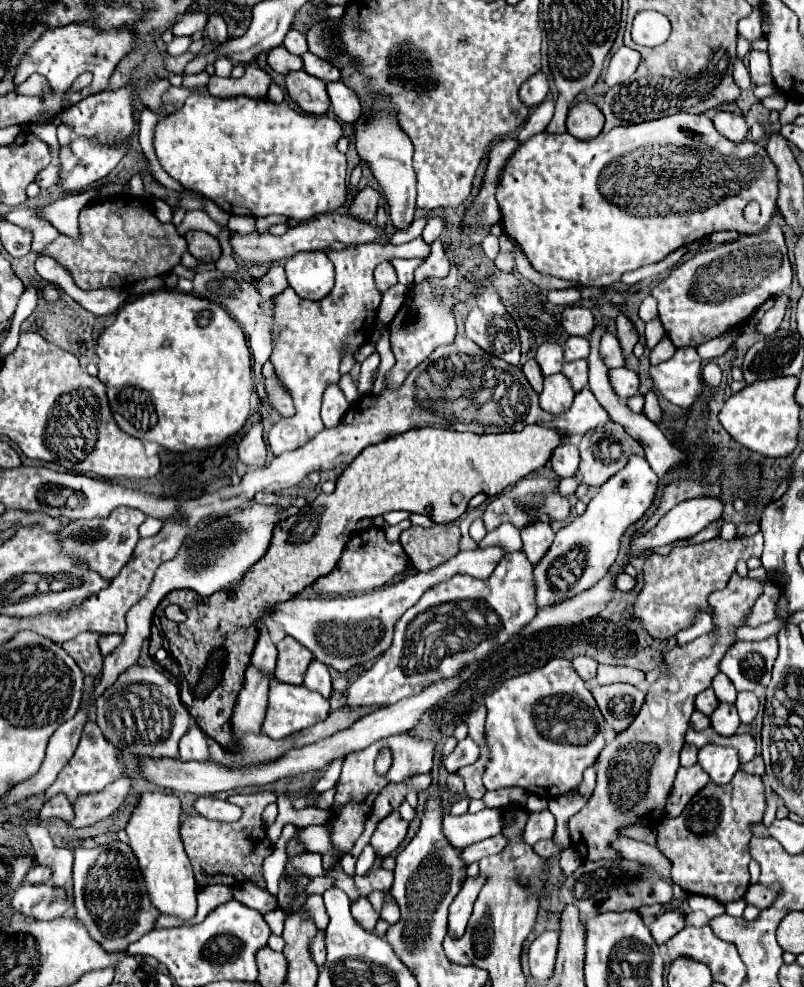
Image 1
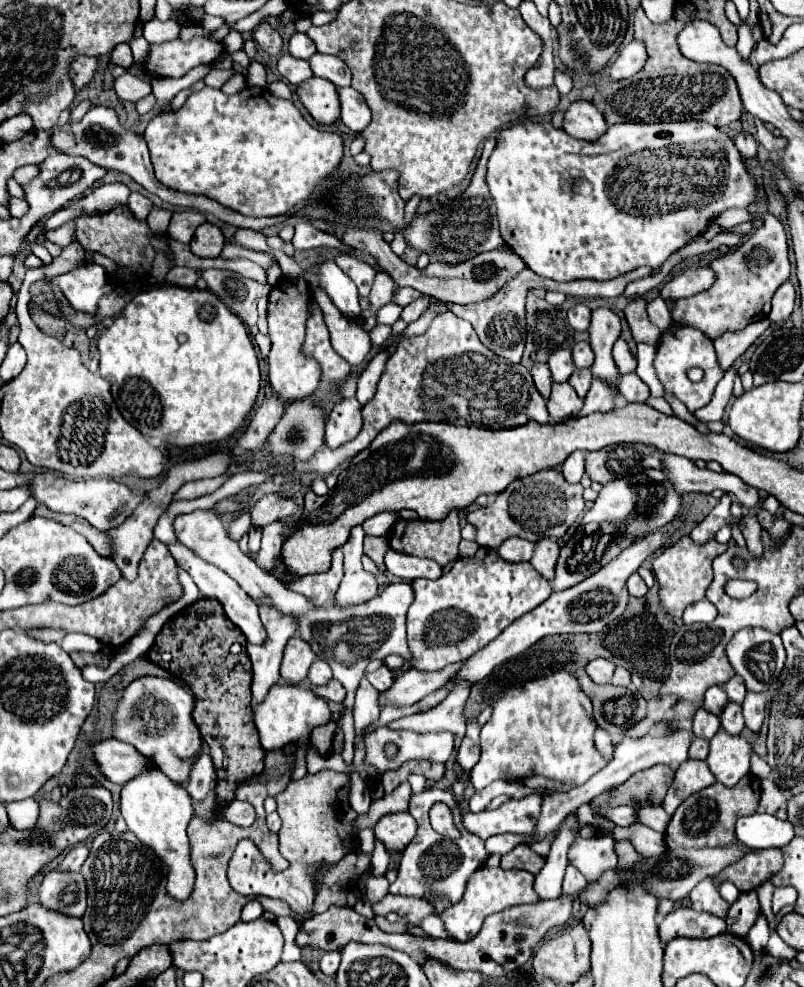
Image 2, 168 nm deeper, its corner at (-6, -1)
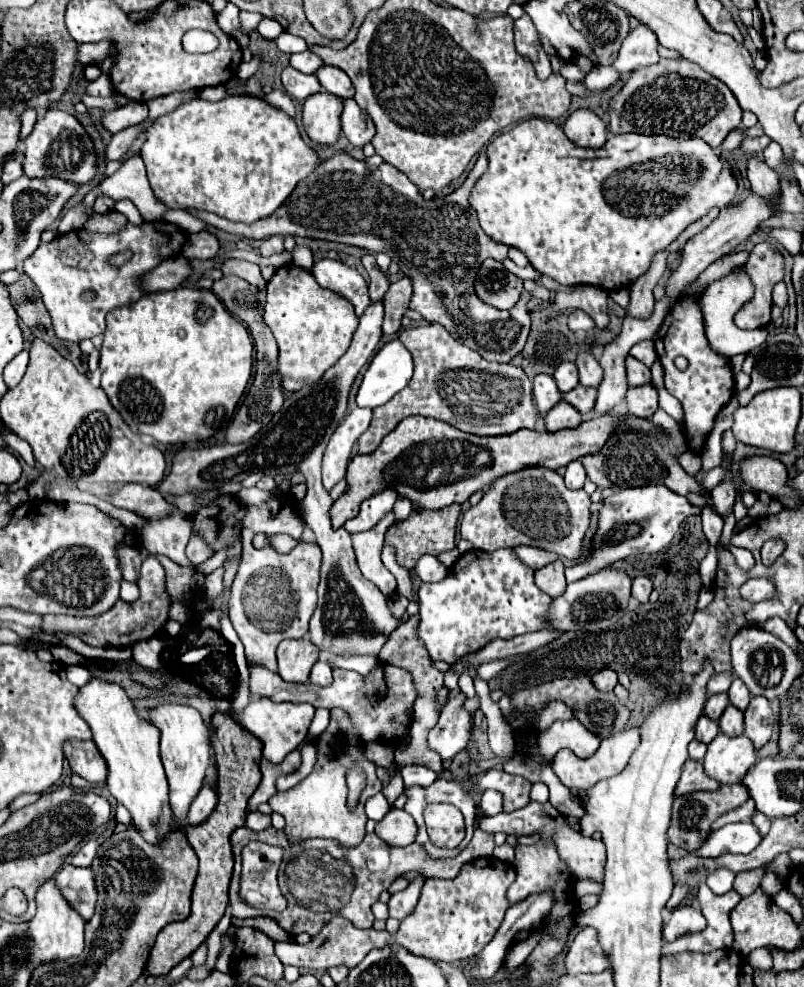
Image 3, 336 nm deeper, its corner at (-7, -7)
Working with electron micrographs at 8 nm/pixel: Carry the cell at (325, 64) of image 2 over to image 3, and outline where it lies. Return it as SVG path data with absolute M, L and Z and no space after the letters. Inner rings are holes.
M322 65L318 71L316 71L316 77L322 85L324 91L336 95L336 97L342 97L342 99L348 99L354 95L354 87L352 87L352 81L346 73L342 73L338 67L332 67L332 65Z

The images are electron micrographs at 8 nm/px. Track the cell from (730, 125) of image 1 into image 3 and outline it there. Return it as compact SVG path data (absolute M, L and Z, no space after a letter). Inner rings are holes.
M758 157L748 159L748 181L752 191L762 197L772 197L778 193L778 175Z

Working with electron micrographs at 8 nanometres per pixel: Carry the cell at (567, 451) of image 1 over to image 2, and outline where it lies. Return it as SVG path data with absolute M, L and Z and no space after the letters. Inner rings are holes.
M575 451L571 453L565 463L563 463L563 477L569 481L569 483L579 483L583 473L585 473L585 451Z

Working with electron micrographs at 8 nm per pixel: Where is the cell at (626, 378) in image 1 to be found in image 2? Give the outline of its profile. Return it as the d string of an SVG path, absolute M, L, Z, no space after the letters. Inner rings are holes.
M629 373L619 379L619 393L627 399L627 403L645 403L649 399L649 387L637 373Z

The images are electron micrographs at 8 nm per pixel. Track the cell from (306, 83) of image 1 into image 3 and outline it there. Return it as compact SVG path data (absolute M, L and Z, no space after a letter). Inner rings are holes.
M320 91L304 101L304 129L312 141L320 145L334 145L340 135L342 99Z

